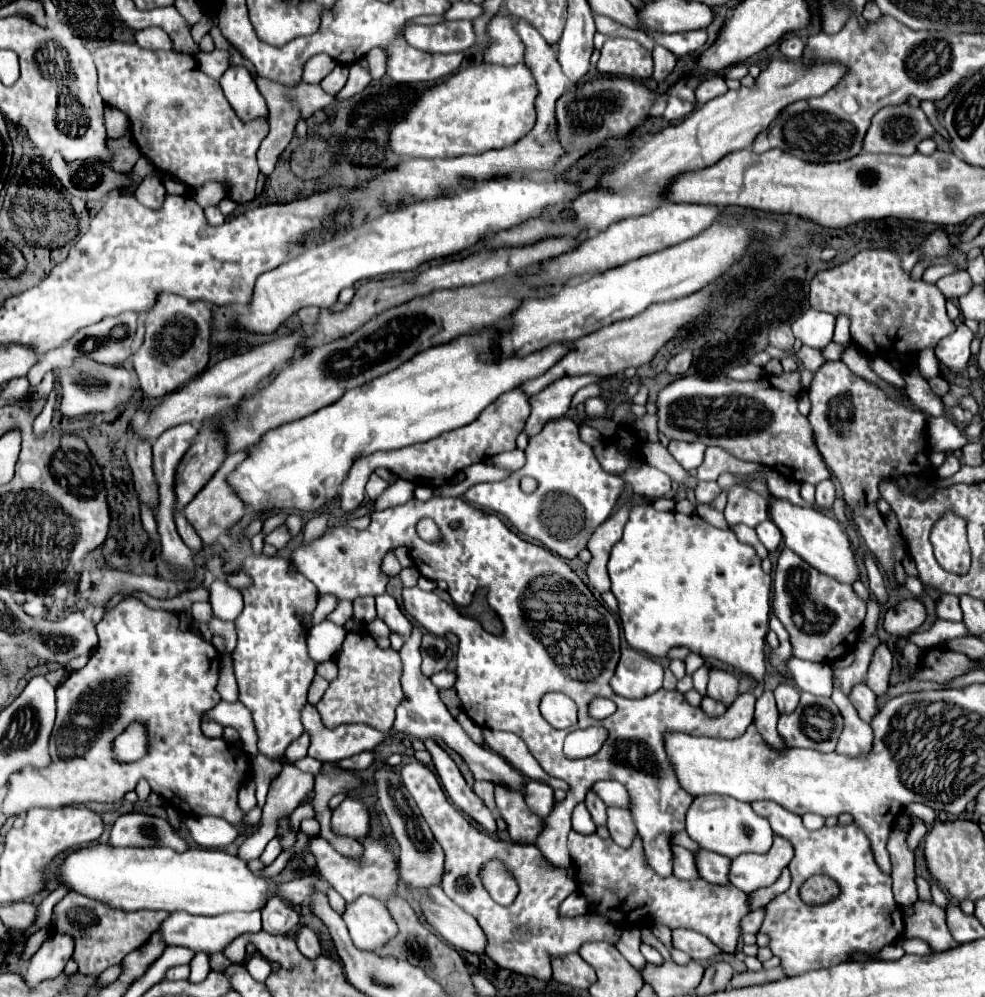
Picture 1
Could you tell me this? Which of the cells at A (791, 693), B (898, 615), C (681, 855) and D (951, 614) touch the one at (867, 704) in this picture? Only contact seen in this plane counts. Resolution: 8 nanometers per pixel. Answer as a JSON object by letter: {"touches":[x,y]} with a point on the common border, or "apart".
{"A":"apart","B":"apart","C":"apart","D":"apart"}

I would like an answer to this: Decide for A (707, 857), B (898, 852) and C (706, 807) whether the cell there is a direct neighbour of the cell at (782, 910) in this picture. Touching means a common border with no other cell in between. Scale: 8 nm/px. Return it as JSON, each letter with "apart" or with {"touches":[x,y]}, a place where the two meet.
{"A":"apart","B":{"touches":[893,894]},"C":{"touches":[762,817]}}

